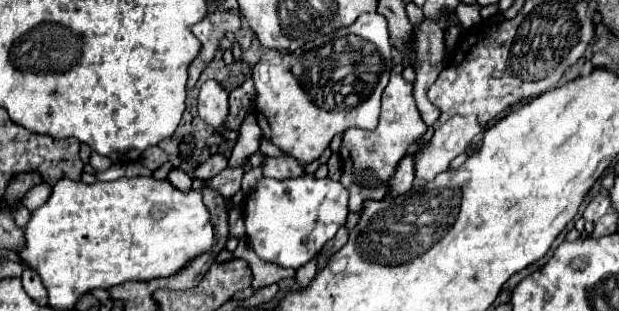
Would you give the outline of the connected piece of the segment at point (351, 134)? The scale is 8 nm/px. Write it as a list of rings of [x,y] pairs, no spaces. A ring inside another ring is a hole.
[[[394,66],[390,74],[390,82],[382,94],[382,108],[378,116],[376,130],[360,130],[360,128],[350,128],[344,132],[342,140],[342,150],[340,150],[340,160],[342,160],[342,186],[348,188],[350,192],[350,212],[360,212],[366,200],[384,200],[388,184],[386,180],[392,176],[394,168],[398,162],[404,158],[406,150],[410,144],[416,142],[426,132],[426,124],[420,118],[416,100],[412,96],[412,84],[408,84],[402,78],[402,66]],[[370,172],[376,176],[376,180],[360,178],[360,174]]]

